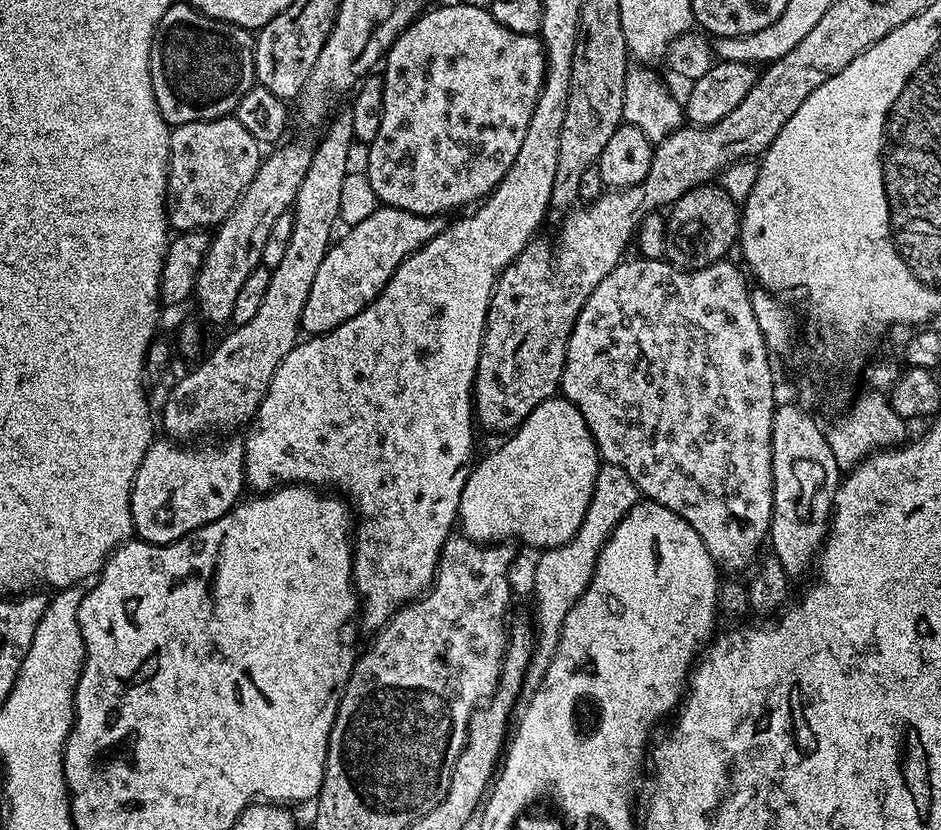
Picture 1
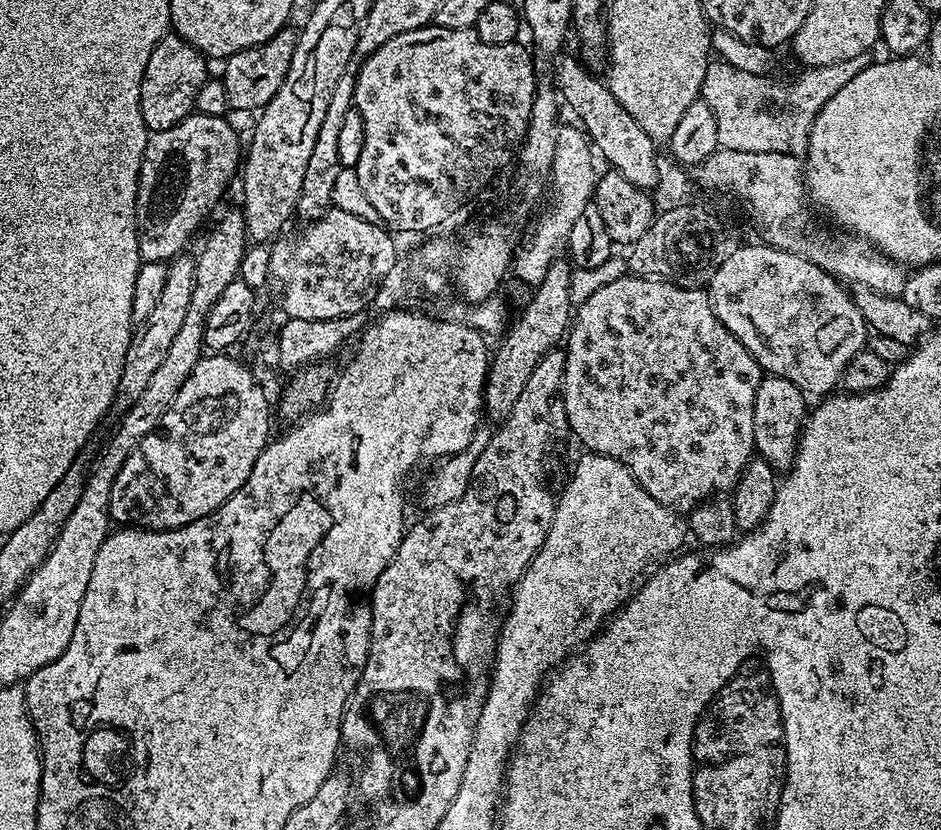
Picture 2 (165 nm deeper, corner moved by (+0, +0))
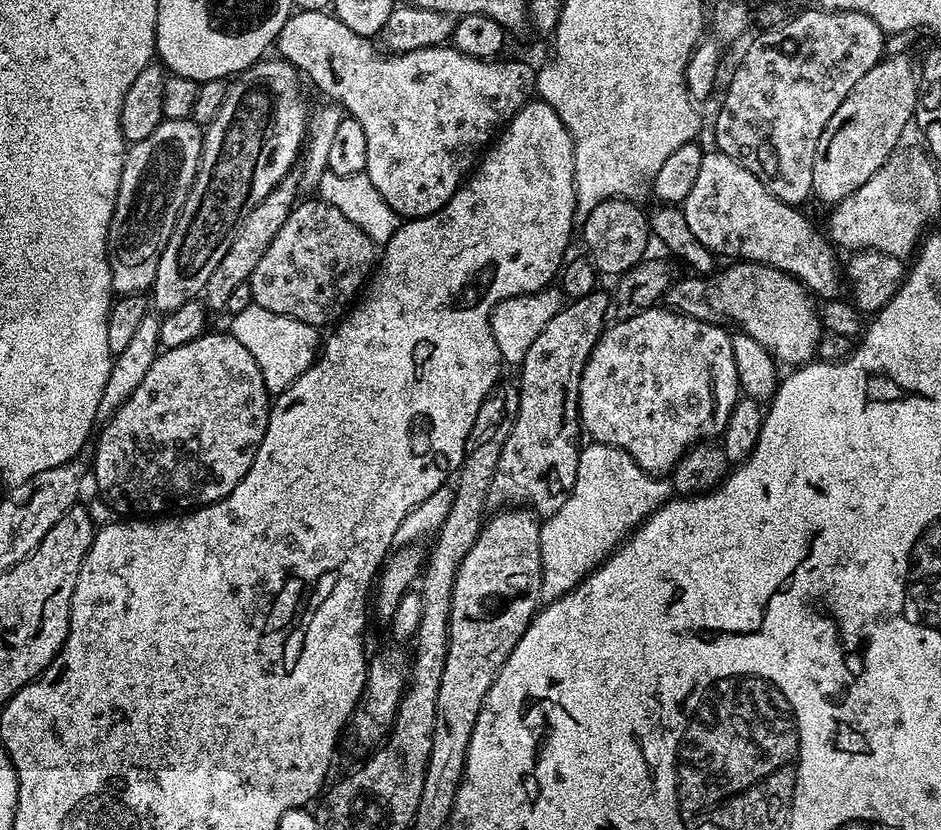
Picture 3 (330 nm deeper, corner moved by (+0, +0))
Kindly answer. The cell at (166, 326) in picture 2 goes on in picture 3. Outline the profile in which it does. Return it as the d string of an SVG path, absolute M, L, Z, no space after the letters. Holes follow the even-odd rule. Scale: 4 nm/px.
M261 58L241 72L227 85L224 101L216 116L204 128L202 154L190 194L176 219L174 230L158 258L158 270L150 289L150 304L157 313L167 314L197 299L206 286L206 278L214 274L214 266L222 262L226 250L236 237L236 231L246 222L250 210L266 198L271 188L277 188L289 175L292 163L297 163L306 139L304 92L300 89L301 73L293 64L279 58Z

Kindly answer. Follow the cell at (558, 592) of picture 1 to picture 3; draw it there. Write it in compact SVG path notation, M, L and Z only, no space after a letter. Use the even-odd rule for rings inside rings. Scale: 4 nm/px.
M585 443L578 458L578 478L574 478L574 486L568 491L566 502L562 502L562 510L540 524L540 557L544 567L541 597L545 601L557 600L571 588L581 584L647 520L651 512L658 511L673 496L671 483L667 479L654 477L642 470L642 466L638 466L638 462L634 462L634 458L626 454L626 450L609 444Z

